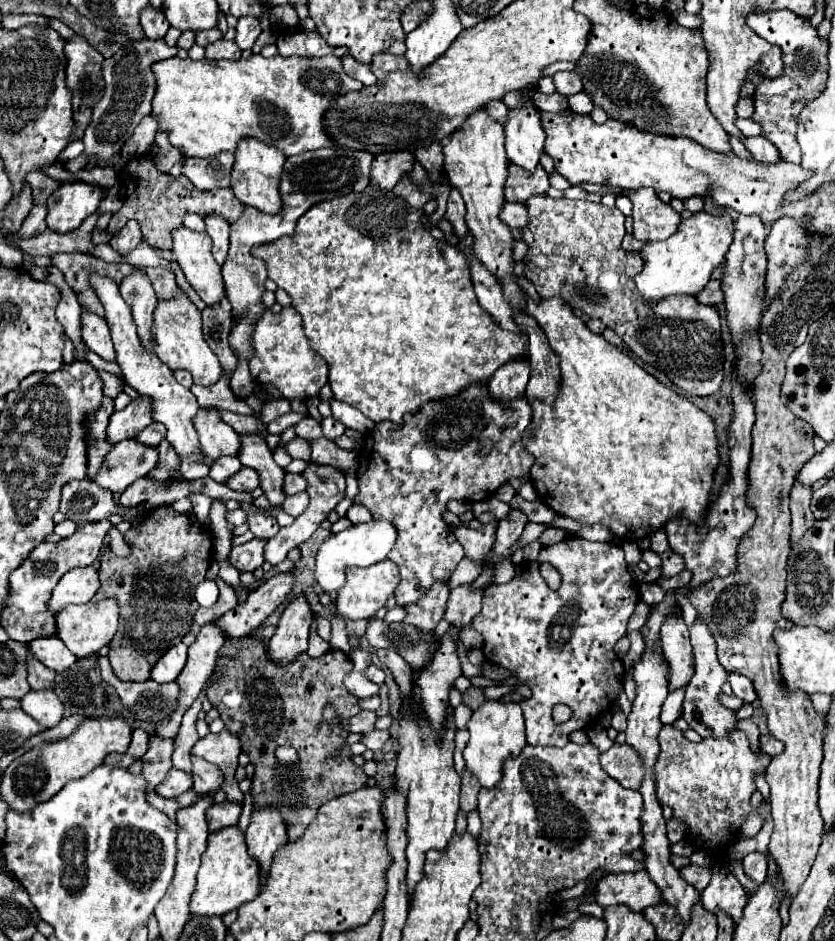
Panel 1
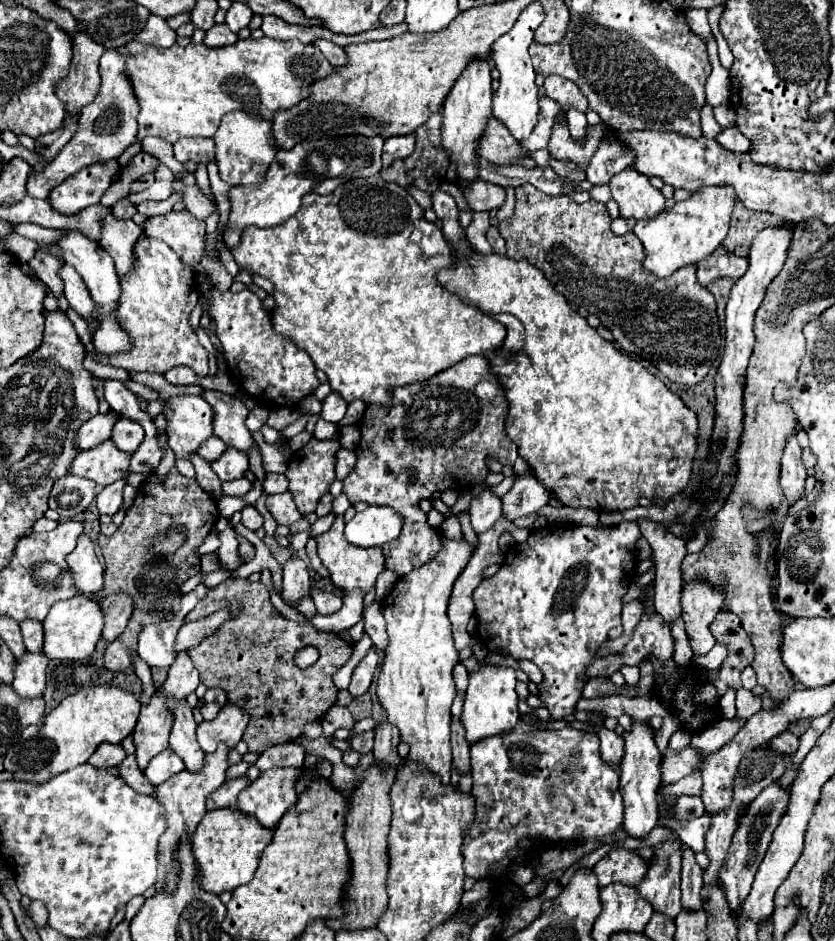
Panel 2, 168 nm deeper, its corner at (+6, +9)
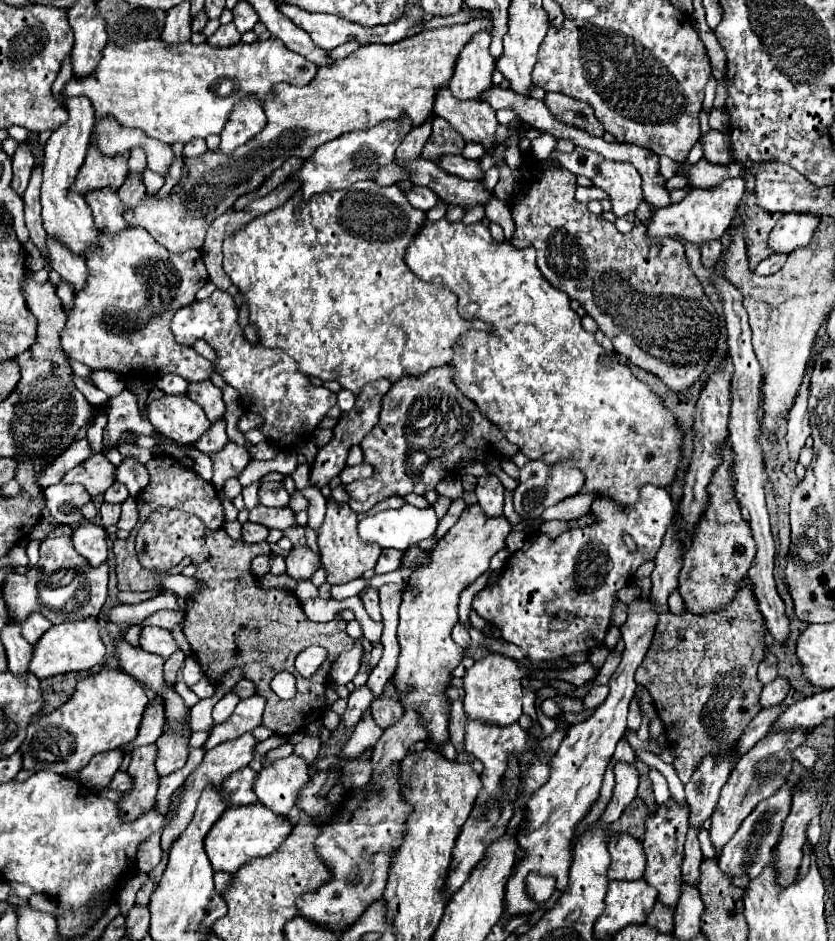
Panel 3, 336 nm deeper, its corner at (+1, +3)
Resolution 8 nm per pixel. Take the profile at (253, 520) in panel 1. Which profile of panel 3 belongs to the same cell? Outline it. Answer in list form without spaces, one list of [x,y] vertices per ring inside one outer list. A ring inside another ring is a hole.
[[[247,521],[243,525],[243,531],[241,531],[245,543],[261,543],[261,541],[267,539],[267,533],[269,533],[267,527],[257,525],[257,523],[251,523],[251,521]]]

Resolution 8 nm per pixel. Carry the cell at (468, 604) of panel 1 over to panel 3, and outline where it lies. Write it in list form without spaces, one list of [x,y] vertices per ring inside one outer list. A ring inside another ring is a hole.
[[[457,623],[455,627],[453,627],[453,641],[457,643],[457,645],[461,645],[463,649],[467,649],[469,647],[469,643],[471,643],[471,637],[469,637],[469,631],[461,625],[461,623]]]

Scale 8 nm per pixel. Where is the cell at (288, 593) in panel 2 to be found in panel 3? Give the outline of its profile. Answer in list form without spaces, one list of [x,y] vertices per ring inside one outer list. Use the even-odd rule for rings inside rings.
[[[303,545],[303,547],[293,547],[285,557],[285,563],[287,563],[287,575],[291,575],[295,581],[303,581],[309,579],[321,567],[321,557],[319,553]]]

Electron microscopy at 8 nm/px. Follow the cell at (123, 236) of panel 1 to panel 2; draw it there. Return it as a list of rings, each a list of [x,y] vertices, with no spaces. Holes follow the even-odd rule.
[[[126,199],[118,201],[118,203],[112,207],[112,215],[114,215],[116,219],[132,219],[134,213],[136,213],[136,205],[128,203]]]

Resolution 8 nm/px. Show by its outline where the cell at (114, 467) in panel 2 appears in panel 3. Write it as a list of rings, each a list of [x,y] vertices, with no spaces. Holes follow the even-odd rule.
[[[99,453],[85,459],[85,463],[73,467],[61,481],[67,485],[79,483],[89,491],[91,497],[95,497],[95,495],[105,493],[113,485],[115,465],[103,453]]]

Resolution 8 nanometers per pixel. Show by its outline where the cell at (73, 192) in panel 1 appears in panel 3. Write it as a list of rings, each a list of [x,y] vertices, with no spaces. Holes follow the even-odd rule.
[[[89,147],[87,159],[79,169],[71,191],[77,191],[81,195],[103,187],[117,191],[127,175],[127,159],[129,155],[115,155],[113,159],[109,159],[107,155],[101,155],[97,147]]]

